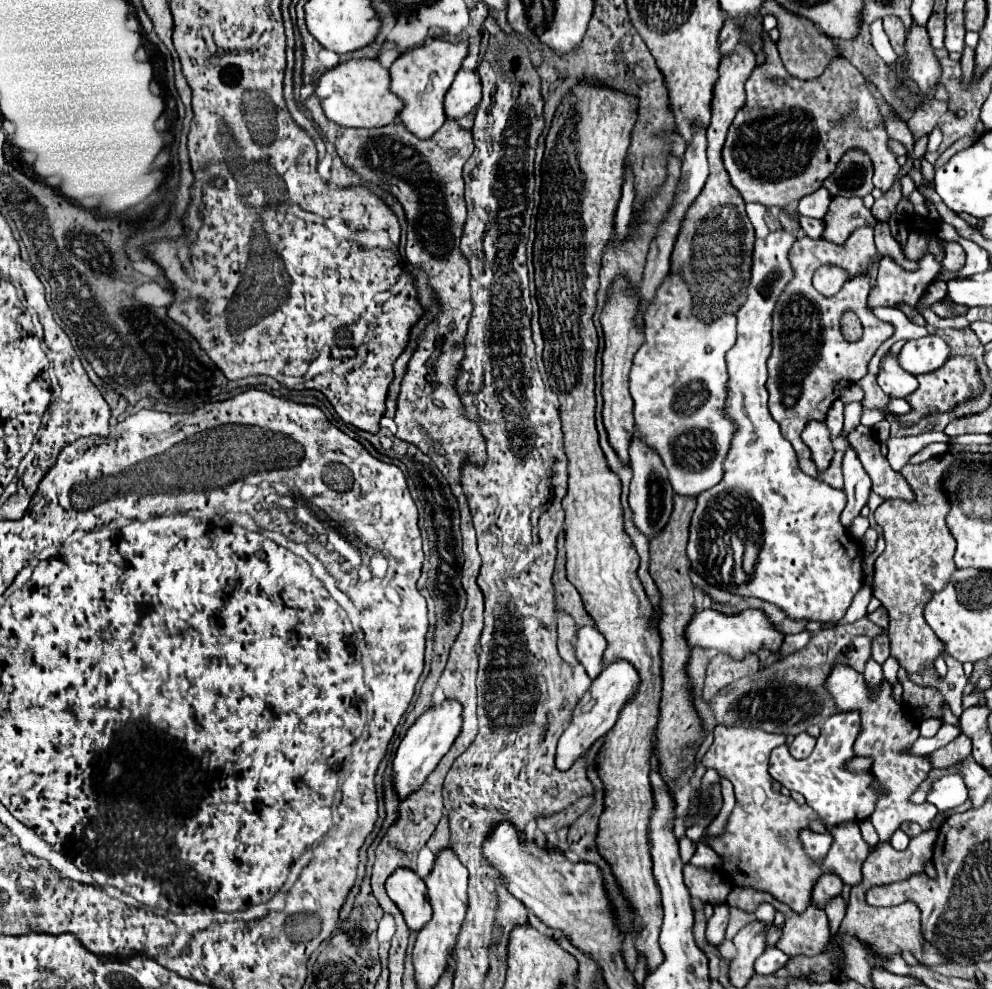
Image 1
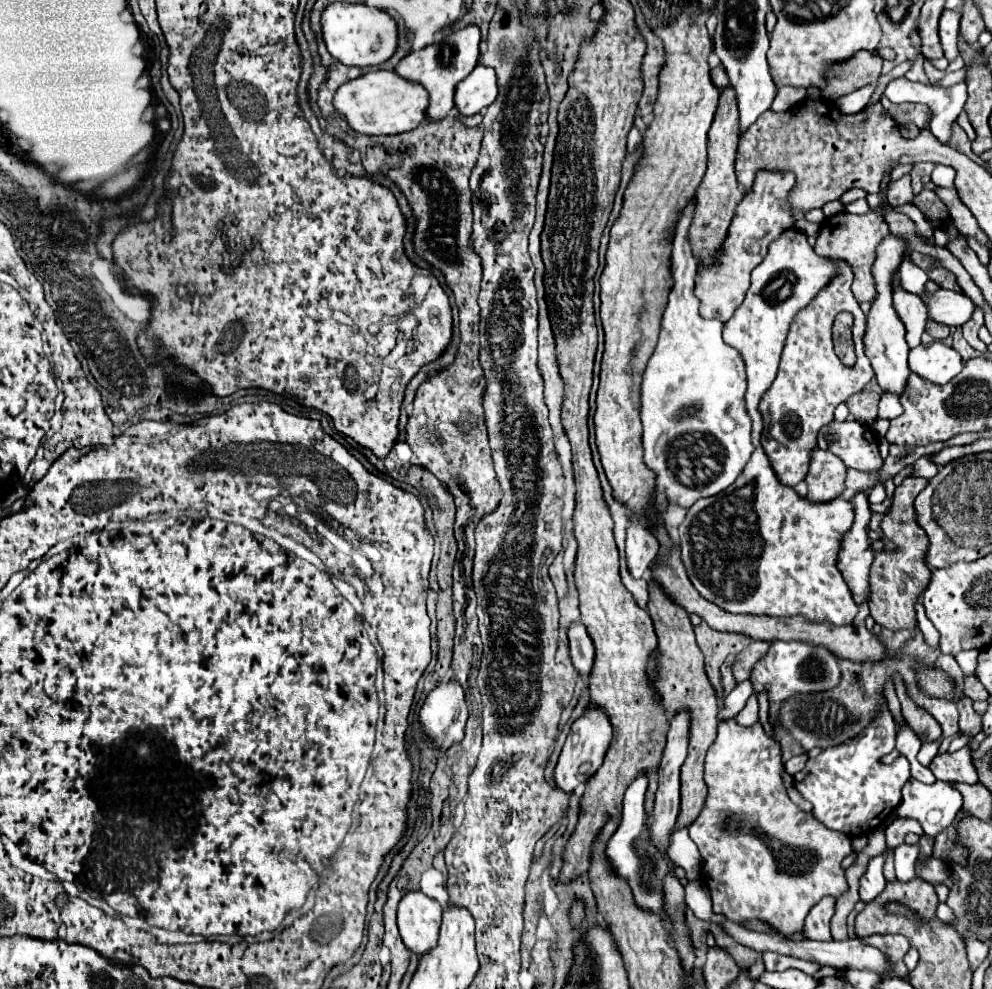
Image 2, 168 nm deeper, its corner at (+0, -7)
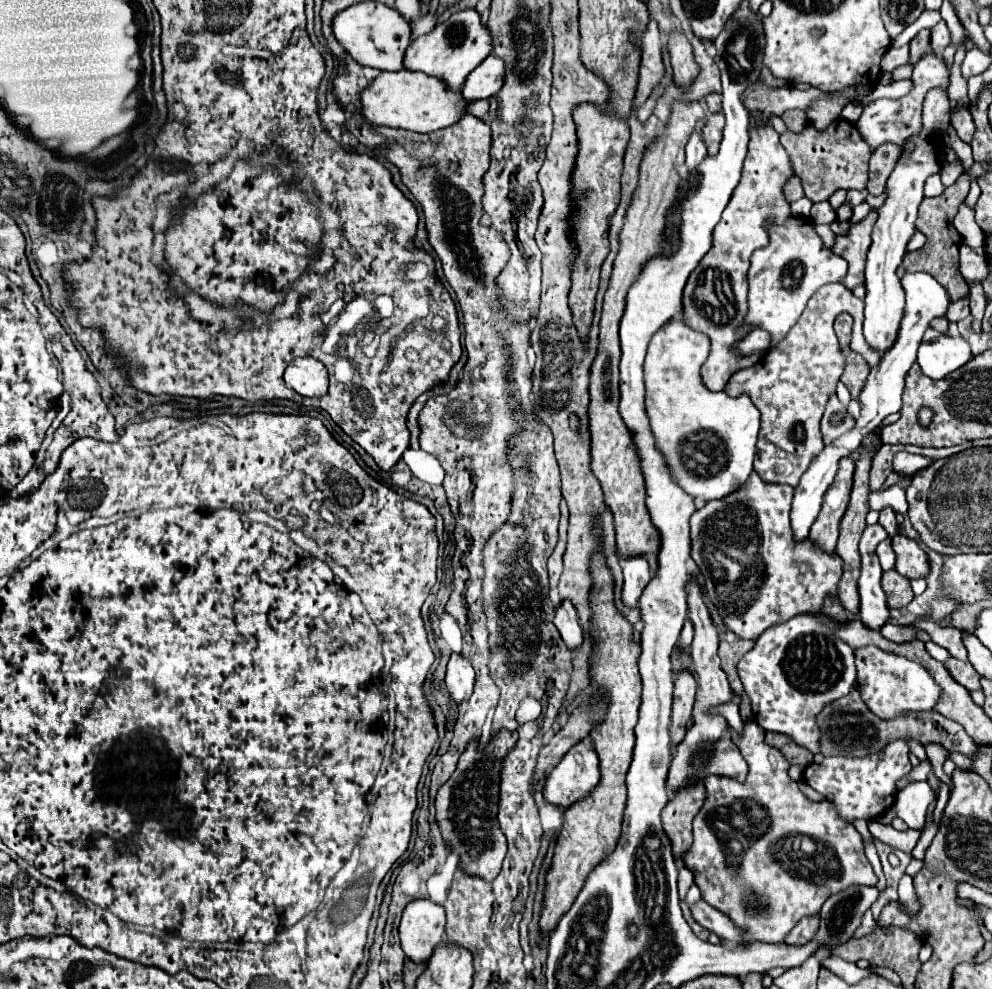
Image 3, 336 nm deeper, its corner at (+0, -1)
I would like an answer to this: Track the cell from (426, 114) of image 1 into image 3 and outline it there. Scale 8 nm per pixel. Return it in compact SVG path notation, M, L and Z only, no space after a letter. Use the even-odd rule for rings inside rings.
M466 9L450 15L448 21L438 23L430 33L414 39L404 55L406 69L418 69L426 75L438 77L448 83L452 91L456 91L468 77L472 69L476 69L492 51L492 35L488 27L482 25L478 11Z

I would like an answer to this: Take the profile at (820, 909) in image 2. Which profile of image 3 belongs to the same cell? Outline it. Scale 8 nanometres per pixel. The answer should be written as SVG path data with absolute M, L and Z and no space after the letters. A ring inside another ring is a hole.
M814 915L814 917L804 917L804 919L788 933L788 937L784 939L784 943L788 943L788 945L806 945L806 943L814 937L816 929L818 929L818 915Z

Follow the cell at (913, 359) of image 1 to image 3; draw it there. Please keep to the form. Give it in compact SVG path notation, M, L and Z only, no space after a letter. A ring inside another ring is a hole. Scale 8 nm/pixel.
M942 335L936 341L922 343L918 349L918 365L930 379L942 379L972 359L970 345L964 337Z

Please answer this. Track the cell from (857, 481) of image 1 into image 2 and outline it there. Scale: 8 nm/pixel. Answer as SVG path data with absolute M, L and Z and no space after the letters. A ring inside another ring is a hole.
M858 491L850 503L854 505L854 523L842 535L838 567L846 583L850 585L856 603L862 603L862 601L868 601L868 587L870 587L868 569L874 559L874 551L866 535L866 527L872 517L872 511L870 511L866 491Z

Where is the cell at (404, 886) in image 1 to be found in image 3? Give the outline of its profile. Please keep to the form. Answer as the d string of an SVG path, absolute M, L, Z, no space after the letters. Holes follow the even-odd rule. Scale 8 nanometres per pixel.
M414 899L406 905L400 921L400 945L414 963L428 963L438 943L444 941L446 915L440 905L428 899Z

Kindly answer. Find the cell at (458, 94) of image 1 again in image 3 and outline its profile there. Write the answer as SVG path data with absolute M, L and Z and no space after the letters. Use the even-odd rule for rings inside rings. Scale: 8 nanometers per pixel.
M488 55L468 77L462 87L466 101L490 99L504 83L504 61L496 55Z

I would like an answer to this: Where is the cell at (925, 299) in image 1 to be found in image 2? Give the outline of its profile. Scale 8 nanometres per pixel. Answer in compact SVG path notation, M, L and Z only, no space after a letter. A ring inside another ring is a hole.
M834 259L836 267L840 267L840 275L808 303L808 307L796 313L792 327L788 329L788 337L784 343L780 369L764 393L760 401L760 413L764 417L764 431L762 431L762 447L766 455L772 459L772 467L778 479L784 485L794 487L802 481L808 473L810 451L816 447L818 431L834 419L834 411L838 403L846 401L850 395L860 393L866 383L874 377L874 369L864 353L864 331L866 331L866 315L862 313L858 301L854 299L850 285L852 285L852 267L848 263ZM838 311L854 313L854 329L856 329L856 365L844 365L832 345L832 323Z

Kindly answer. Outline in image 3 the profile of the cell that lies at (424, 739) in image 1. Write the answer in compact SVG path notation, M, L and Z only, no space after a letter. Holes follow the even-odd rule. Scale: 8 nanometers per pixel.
M452 653L448 661L448 671L446 671L446 687L450 691L450 697L460 703L472 695L474 689L474 667L468 661L468 657Z

